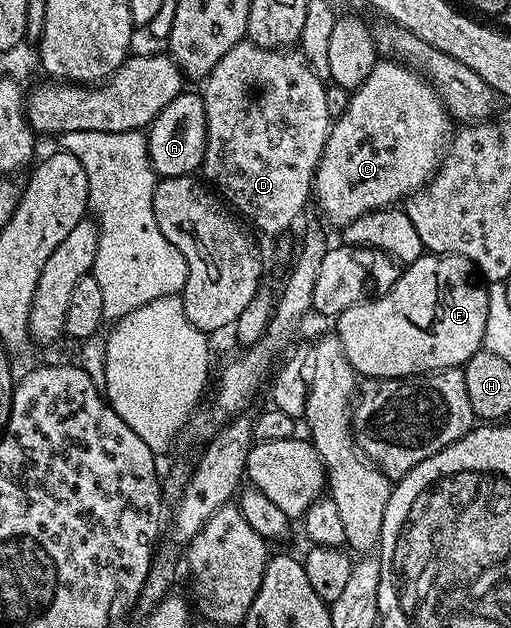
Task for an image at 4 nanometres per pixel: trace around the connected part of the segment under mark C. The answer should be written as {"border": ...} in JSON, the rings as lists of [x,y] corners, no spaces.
{"border":[[[379,59],[372,74],[364,78],[359,88],[351,91],[344,114],[331,123],[312,185],[313,199],[318,199],[323,218],[335,220],[338,226],[345,226],[360,218],[360,214],[397,205],[403,198],[418,191],[438,171],[452,135],[450,124],[450,113],[425,76],[397,59]]]}

